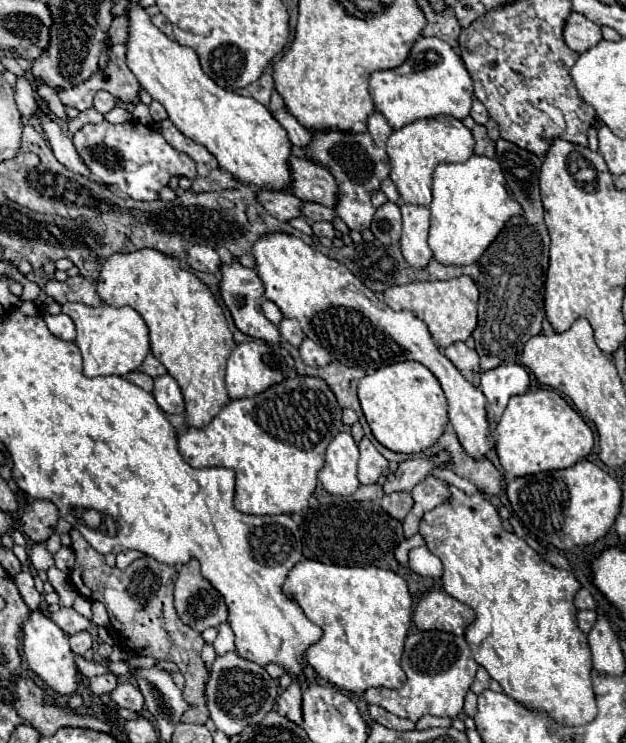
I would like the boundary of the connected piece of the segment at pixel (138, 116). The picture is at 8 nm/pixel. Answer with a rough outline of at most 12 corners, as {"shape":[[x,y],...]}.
{"shape":[[137,103],[131,115],[137,123],[153,127],[149,107]]}

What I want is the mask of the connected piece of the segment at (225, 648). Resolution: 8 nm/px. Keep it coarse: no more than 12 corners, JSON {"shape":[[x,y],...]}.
{"shape":[[227,623],[219,627],[215,653],[223,655],[235,651],[231,627]]}

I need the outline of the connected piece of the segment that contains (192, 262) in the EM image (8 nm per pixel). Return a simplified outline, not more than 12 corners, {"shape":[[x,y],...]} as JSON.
{"shape":[[211,247],[187,249],[187,263],[193,271],[219,271],[219,257]]}

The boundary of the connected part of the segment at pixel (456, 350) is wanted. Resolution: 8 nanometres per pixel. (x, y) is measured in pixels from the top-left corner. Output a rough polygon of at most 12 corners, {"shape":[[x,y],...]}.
{"shape":[[465,343],[447,347],[445,357],[475,383],[479,355]]}

